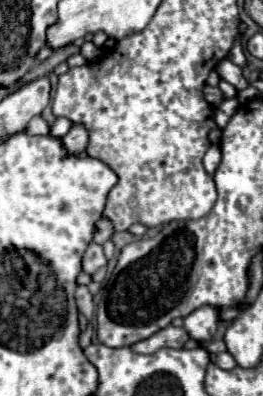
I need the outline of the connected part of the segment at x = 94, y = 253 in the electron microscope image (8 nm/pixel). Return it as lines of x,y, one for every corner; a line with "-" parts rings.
90,243
84,257
82,257
82,271
92,275
96,273
100,267
106,265
106,257
104,257
104,251
98,243

